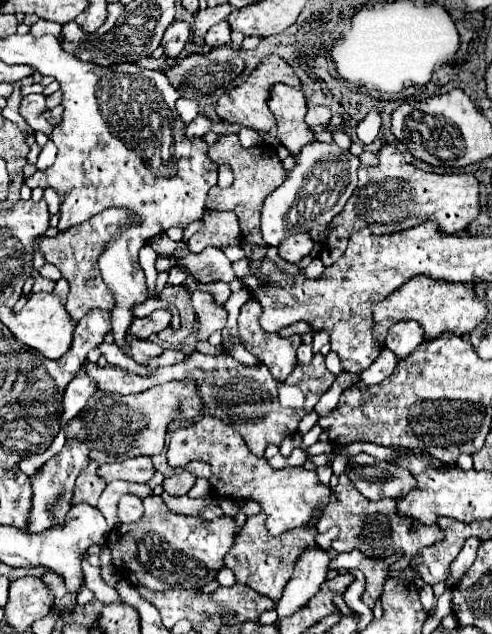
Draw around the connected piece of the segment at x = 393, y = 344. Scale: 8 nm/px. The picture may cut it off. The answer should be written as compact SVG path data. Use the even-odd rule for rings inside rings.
M407 320L407 322L397 322L395 326L389 328L385 346L401 360L407 358L423 342L425 342L425 332L421 330L421 326L413 320Z

